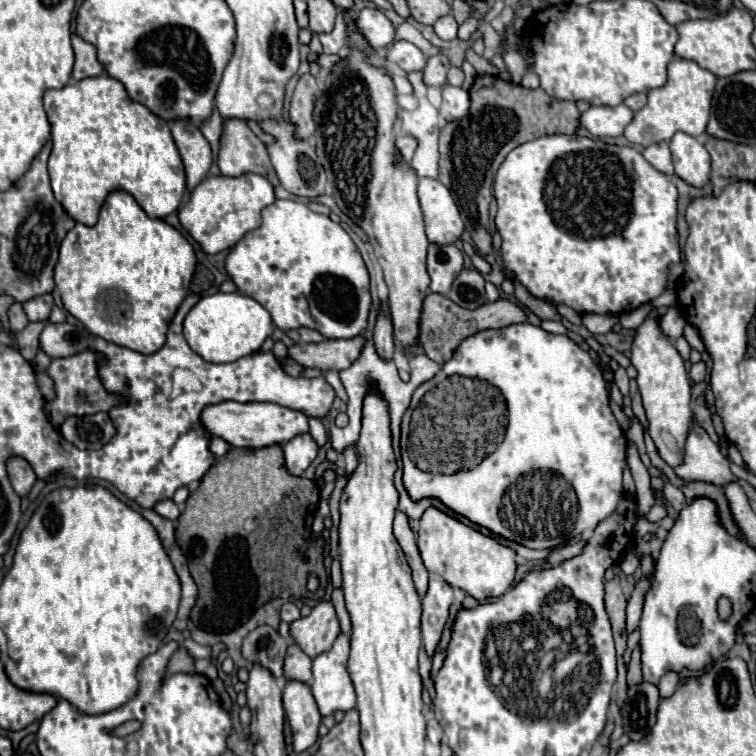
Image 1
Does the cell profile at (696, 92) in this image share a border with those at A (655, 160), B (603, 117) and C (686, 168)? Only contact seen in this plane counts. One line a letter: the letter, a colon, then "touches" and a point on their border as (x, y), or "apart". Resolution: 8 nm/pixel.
A: touches (652, 143)
B: touches (627, 125)
C: touches (686, 133)

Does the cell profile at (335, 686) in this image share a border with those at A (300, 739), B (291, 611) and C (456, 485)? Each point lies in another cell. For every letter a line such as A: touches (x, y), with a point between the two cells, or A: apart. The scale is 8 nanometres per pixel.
A: touches (315, 700)
B: apart
C: apart

